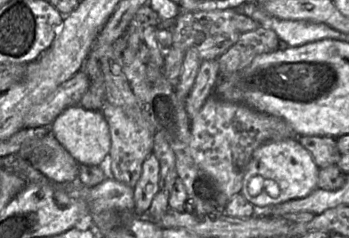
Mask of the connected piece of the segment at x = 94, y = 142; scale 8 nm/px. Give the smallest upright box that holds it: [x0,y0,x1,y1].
[49,106,111,165]

